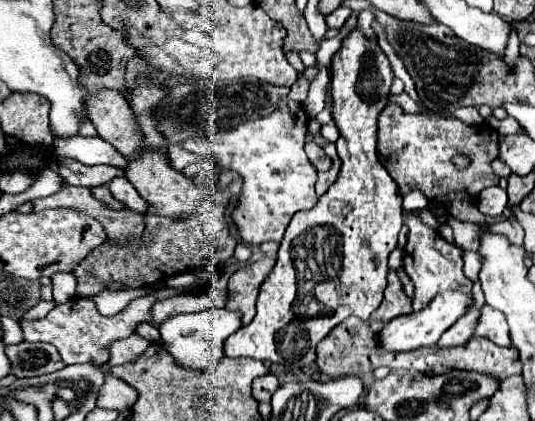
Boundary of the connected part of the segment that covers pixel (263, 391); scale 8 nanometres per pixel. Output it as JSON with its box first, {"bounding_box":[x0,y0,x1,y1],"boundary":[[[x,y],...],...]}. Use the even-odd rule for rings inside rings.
{"bounding_box":[252,373,278,401],"boundary":[[[268,373],[264,377],[256,377],[252,381],[252,395],[256,401],[270,401],[274,391],[278,389],[278,377],[274,373]]]}

